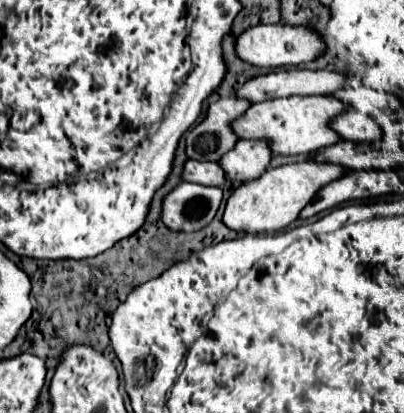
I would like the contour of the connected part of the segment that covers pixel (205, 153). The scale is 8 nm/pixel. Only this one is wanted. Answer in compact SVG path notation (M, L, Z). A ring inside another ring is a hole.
M222 97L212 103L204 121L186 133L186 157L194 161L218 161L238 141L230 129L230 121L240 117L248 107L250 103L238 97Z

